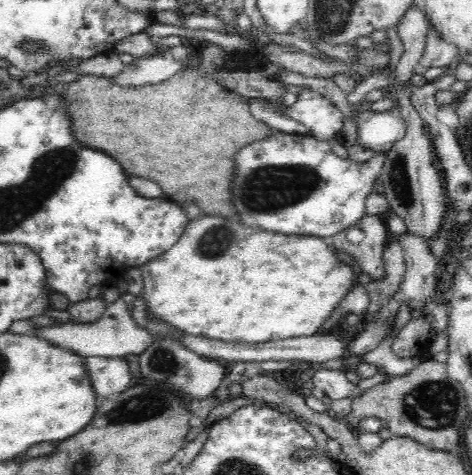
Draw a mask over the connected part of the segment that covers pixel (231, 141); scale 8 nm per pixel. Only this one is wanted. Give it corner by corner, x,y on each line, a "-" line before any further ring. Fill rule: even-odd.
206,42
199,46
196,56
199,61
197,67
187,66
161,82
129,86
119,84
111,77
87,74
81,76
79,81
57,85
45,91
55,93
53,99
63,104
65,116
71,115
73,135
79,143
109,153
121,163
127,175
157,181
157,185
161,185
162,196
171,202
179,204
181,201
194,201
205,216
234,218
235,209
229,205
229,197
225,197
225,189
229,189
229,169
234,169
229,157
233,157
233,149
237,149
237,145
245,145
245,141
258,141
269,135
271,130
265,123
257,122
251,116
250,108
241,97
237,97
214,78
206,77
205,72
213,73
226,67
225,62
231,56
223,47

